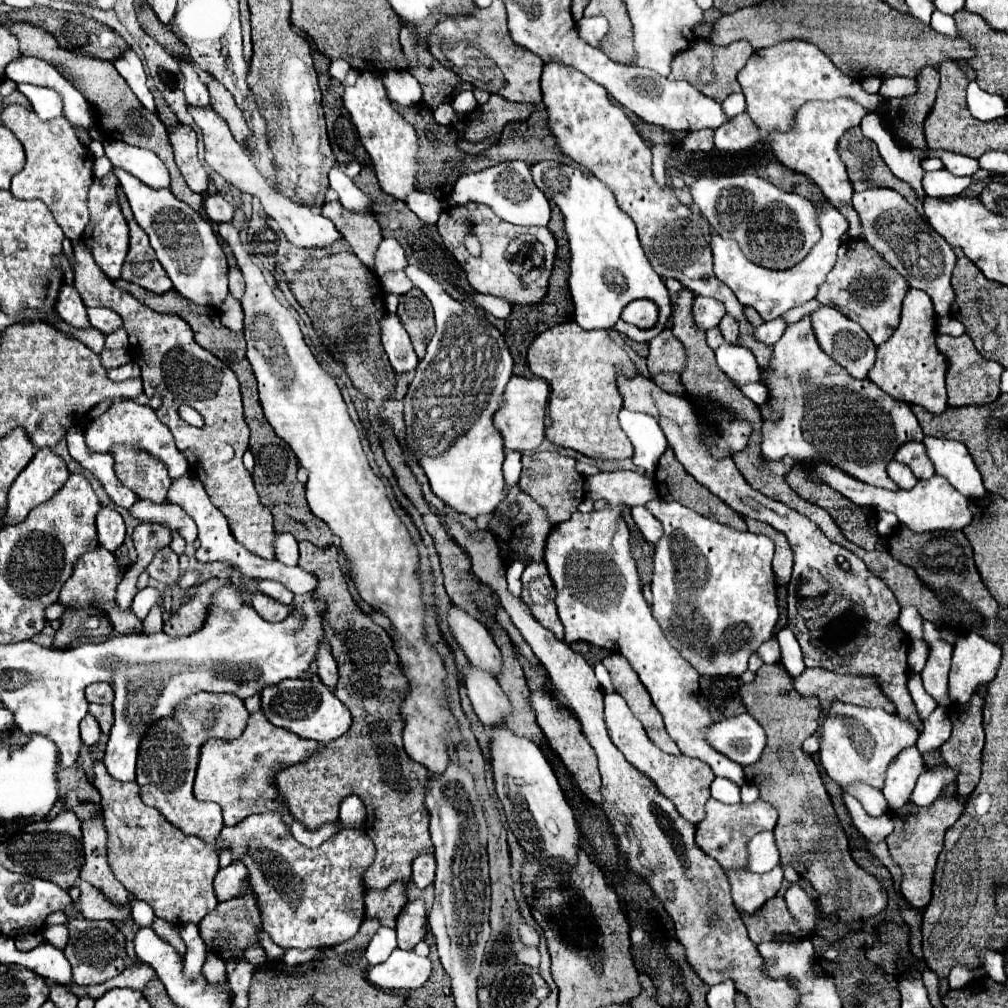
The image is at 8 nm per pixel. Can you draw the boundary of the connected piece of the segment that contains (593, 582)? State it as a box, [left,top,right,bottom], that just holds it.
[545,508,745,786]

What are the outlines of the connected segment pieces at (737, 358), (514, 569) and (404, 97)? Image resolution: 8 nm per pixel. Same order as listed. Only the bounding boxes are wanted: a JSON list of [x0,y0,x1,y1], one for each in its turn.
[[715,344,759,384],[507,562,525,598],[383,70,423,107]]

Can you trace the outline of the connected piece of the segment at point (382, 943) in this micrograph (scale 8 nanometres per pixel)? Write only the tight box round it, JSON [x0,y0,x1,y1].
[365,926,397,966]

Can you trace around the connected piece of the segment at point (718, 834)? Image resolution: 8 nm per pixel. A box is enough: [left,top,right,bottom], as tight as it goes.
[697,798,777,870]

